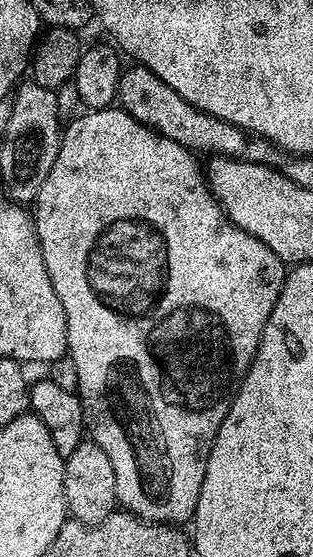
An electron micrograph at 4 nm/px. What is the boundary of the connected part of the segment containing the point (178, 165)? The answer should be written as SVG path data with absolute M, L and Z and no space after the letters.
M119 106L93 108L83 114L85 116L77 115L67 121L60 137L58 158L54 158L54 166L50 166L50 174L46 174L46 182L42 182L42 190L36 195L34 219L38 242L42 246L46 274L50 274L54 294L58 294L58 302L62 302L62 310L68 319L68 347L78 370L78 395L84 407L86 432L95 444L106 450L106 458L110 458L110 466L114 466L117 505L154 524L184 526L187 520L189 523L195 517L212 443L252 364L262 330L274 310L274 302L278 302L286 265L270 246L258 242L254 234L230 222L212 196L205 169L187 148L146 127Z

